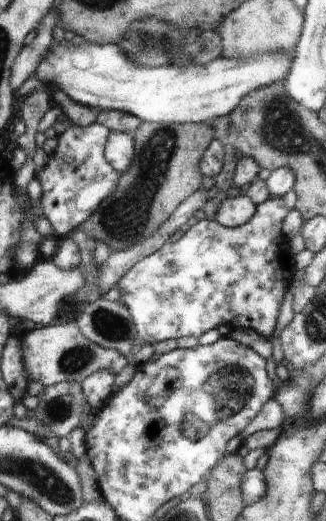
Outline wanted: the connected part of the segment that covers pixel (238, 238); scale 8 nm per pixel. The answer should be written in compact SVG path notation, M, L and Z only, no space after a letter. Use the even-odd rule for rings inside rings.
M269 197L264 203L261 203L257 207L255 215L253 215L253 218L248 223L235 228L221 226L217 224L216 220L209 221L208 219L201 219L199 222L194 221L185 228L185 234L179 241L175 241L175 243L172 241L165 243L163 247L155 251L152 255L137 261L137 263L129 269L129 272L124 277L121 277L117 287L119 288L119 294L121 294L120 301L127 309L136 329L136 335L141 338L143 345L155 345L163 341L169 341L169 339L179 340L185 337L199 338L199 336L209 330L216 329L219 325L238 329L253 329L258 334L269 339L273 334L277 319L280 315L280 306L285 293L284 289L287 289L287 287L291 288L293 279L295 279L295 273L297 273L295 256L290 253L290 247L288 245L289 239L284 237L281 230L283 220L290 211L282 198Z

